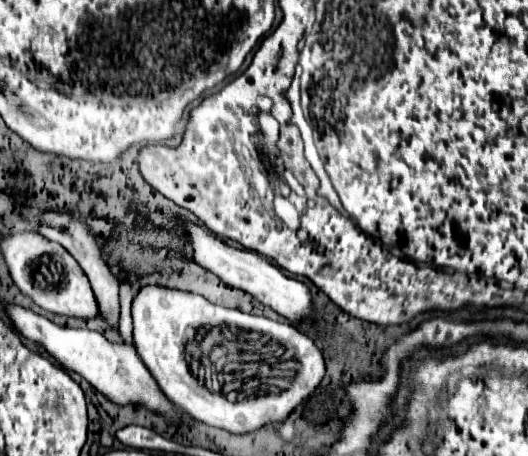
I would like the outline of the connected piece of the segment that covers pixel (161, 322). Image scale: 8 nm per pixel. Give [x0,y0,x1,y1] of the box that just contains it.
[132,286,326,434]

